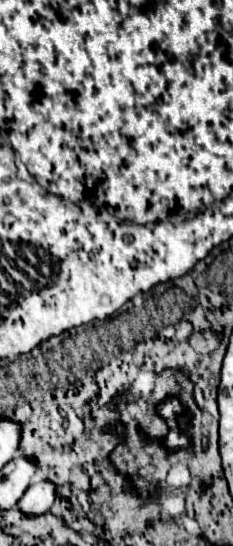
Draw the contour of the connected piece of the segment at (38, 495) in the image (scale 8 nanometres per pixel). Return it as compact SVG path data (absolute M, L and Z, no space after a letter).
M41 480L27 488L27 492L19 500L17 508L25 516L41 516L41 514L49 512L53 500L55 500L55 486L47 480Z

